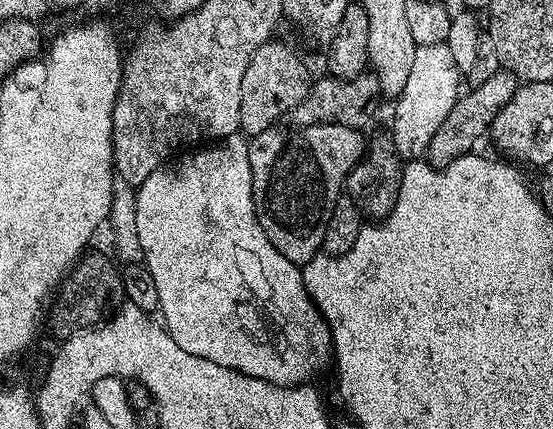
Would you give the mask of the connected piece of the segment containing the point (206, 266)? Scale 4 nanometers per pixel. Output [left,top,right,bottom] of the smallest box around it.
[135,135,331,385]

